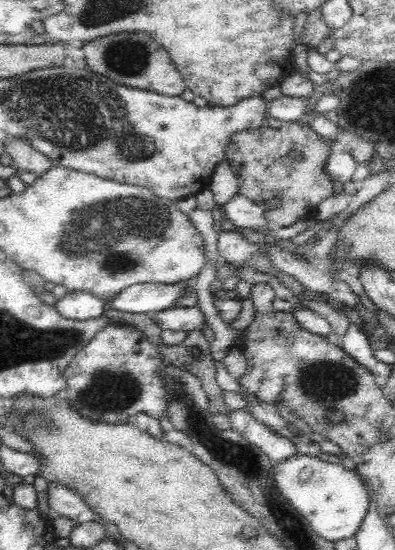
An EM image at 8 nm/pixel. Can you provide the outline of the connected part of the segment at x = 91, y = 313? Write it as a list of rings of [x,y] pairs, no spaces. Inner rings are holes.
[[[87,291],[68,292],[55,306],[61,316],[79,321],[101,317],[104,311],[103,300]]]

